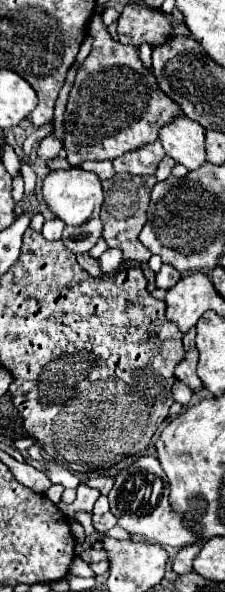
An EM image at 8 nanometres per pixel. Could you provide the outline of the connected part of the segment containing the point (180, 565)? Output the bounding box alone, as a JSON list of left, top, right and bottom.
[173,544,199,574]

